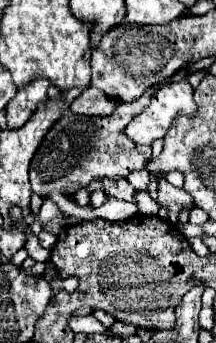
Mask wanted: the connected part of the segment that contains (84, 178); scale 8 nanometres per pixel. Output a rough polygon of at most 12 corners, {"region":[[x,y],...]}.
{"region":[[146,91],[108,117],[66,111],[30,163],[32,193],[64,197],[148,159],[124,137]]}

